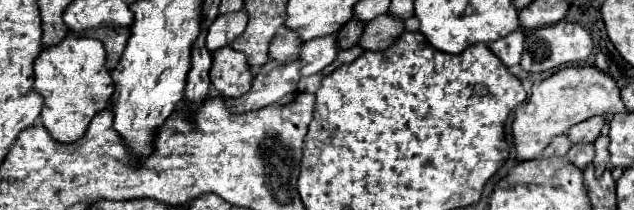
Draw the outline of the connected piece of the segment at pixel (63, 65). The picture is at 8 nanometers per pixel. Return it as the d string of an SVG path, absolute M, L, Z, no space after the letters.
M68 35L58 47L44 49L34 61L34 91L44 99L40 119L54 141L78 141L86 133L92 117L108 107L114 83L104 61L106 53L100 41L80 39L74 35Z

